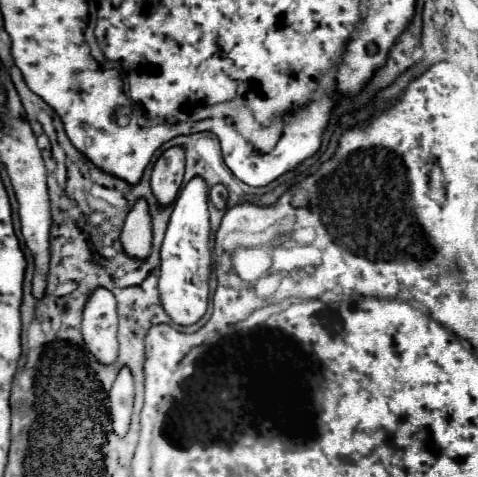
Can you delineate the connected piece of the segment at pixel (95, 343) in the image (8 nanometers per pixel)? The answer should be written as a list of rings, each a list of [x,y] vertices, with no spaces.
[[[96,289],[84,307],[82,335],[88,351],[102,365],[112,365],[118,359],[116,343],[116,299],[108,289]]]

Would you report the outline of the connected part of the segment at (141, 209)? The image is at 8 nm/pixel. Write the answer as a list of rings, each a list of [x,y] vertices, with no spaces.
[[[138,199],[138,203],[130,209],[120,235],[120,243],[124,247],[124,253],[132,259],[144,261],[150,255],[152,227],[150,227],[148,205],[144,199]]]

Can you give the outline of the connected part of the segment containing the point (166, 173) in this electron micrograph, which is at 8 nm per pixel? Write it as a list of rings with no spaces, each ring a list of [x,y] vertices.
[[[172,147],[156,161],[152,171],[152,193],[160,207],[168,207],[176,201],[184,179],[184,149]]]

